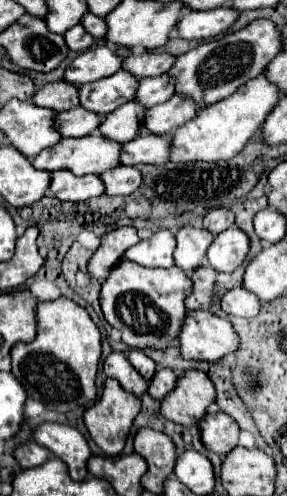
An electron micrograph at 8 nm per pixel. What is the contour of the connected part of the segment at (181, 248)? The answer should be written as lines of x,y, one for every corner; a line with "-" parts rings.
188,225
180,227
176,233
174,263
190,275
192,269
200,267
200,263
204,261
206,249
212,241
214,241
214,235
208,229
196,229

